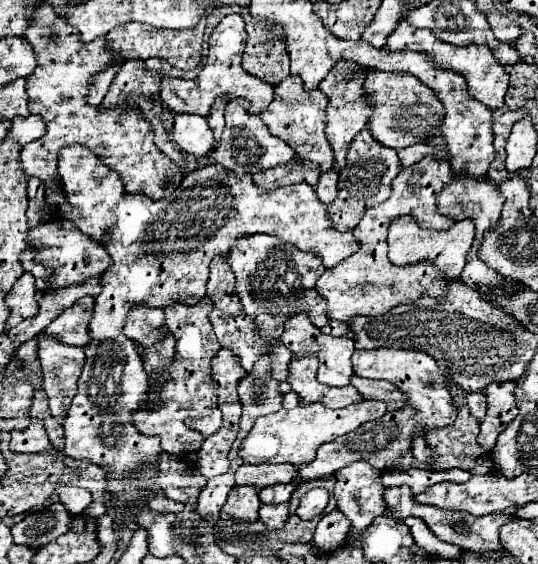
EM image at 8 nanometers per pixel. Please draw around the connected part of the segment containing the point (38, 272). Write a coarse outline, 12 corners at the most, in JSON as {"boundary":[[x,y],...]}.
{"boundary":[[32,250],[20,258],[24,270],[34,274],[36,290],[48,286],[48,268],[32,262]]}

